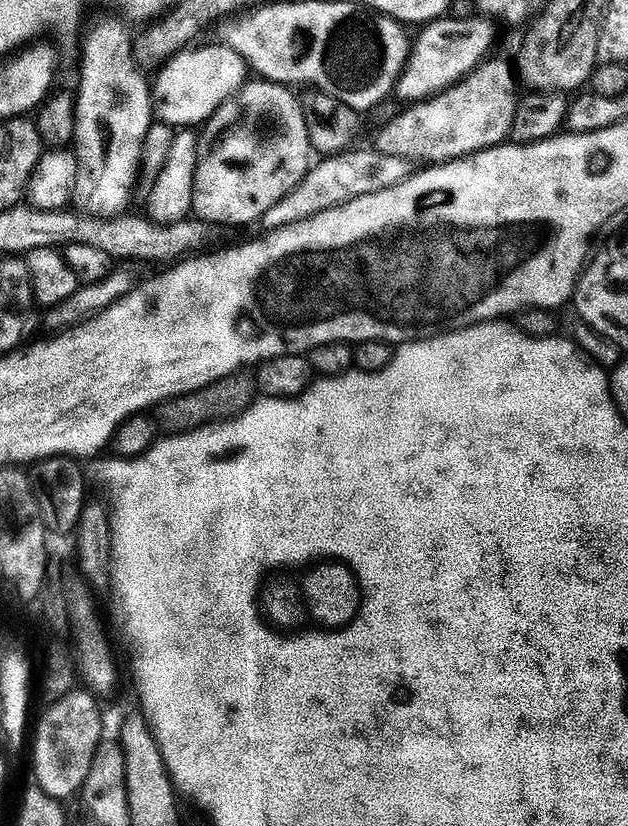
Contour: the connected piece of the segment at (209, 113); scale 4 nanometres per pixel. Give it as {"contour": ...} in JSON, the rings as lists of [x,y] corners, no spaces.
{"contour":[[[229,46],[200,47],[179,52],[154,76],[155,119],[175,130],[206,125],[224,103],[237,95],[250,76],[248,63]]]}

